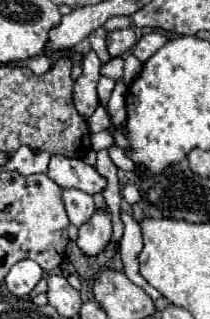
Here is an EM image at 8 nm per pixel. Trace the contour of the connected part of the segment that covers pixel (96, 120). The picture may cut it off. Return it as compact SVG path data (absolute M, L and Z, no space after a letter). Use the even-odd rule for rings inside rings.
M99 103L99 107L95 109L95 113L87 119L87 123L89 123L89 127L97 127L99 131L111 125L111 119L109 119L109 115L107 115L107 111L105 111L105 107L103 107L101 103Z

